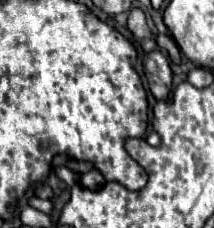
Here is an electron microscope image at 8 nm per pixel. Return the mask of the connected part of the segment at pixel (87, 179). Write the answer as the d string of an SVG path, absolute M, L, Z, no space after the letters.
M90 170L90 172L82 174L80 182L82 182L88 190L98 190L98 188L104 186L104 178L102 178L102 174L100 174L98 170Z

